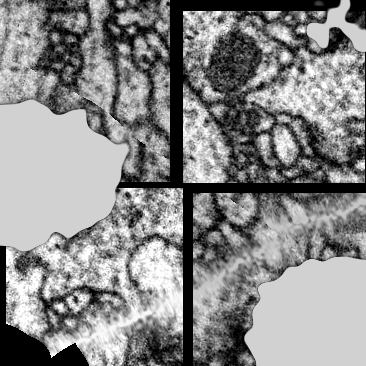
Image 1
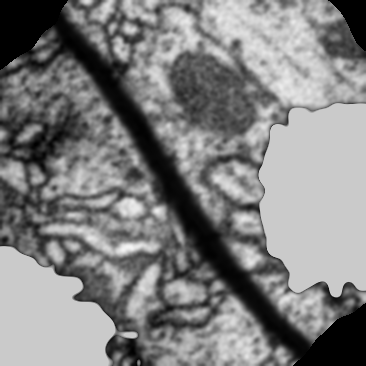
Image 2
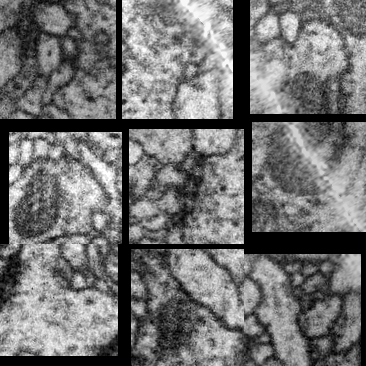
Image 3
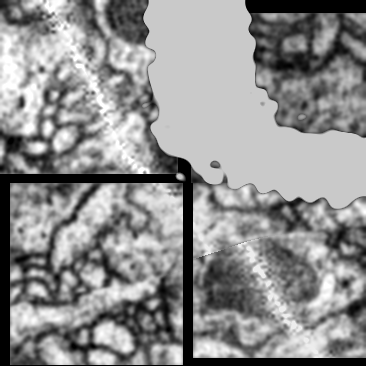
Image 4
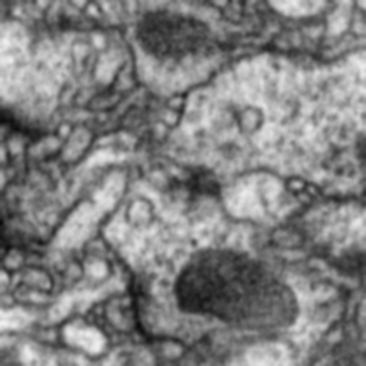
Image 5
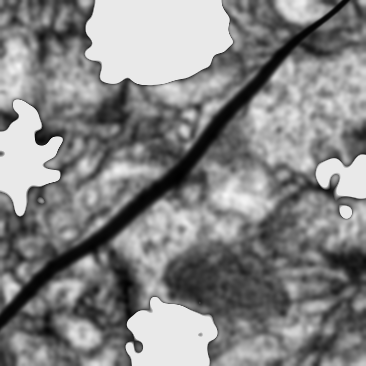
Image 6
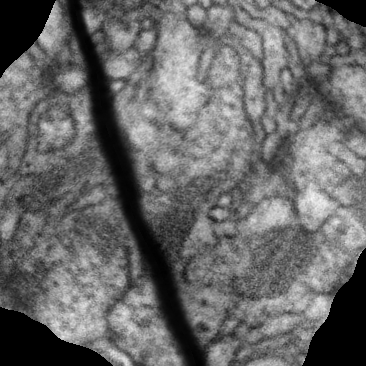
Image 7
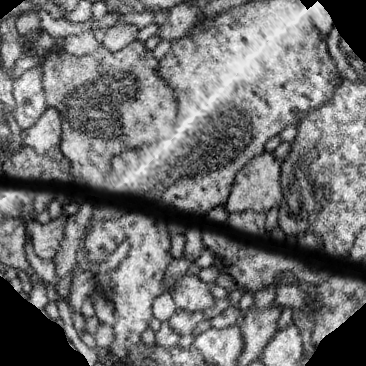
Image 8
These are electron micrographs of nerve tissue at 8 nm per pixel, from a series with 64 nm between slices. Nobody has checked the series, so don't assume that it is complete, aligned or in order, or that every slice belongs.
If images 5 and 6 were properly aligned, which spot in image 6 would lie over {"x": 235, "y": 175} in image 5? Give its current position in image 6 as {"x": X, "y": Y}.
{"x": 222, "y": 163}

